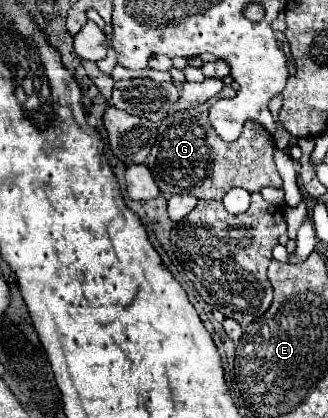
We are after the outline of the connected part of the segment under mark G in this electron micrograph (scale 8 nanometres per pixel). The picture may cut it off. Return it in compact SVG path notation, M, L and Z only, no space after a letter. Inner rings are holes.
M206 101L202 105L196 105L194 109L184 109L178 113L170 113L166 115L160 125L158 125L158 137L154 143L154 149L150 151L146 165L152 171L160 191L164 197L172 197L174 193L178 195L192 195L196 199L216 199L222 201L222 197L232 189L232 187L242 187L248 189L250 193L260 191L264 187L282 187L282 179L276 171L274 165L274 137L262 127L258 122L248 121L243 127L243 131L234 141L222 141L220 137L216 137L212 125L208 123L208 109L212 107L212 101Z

